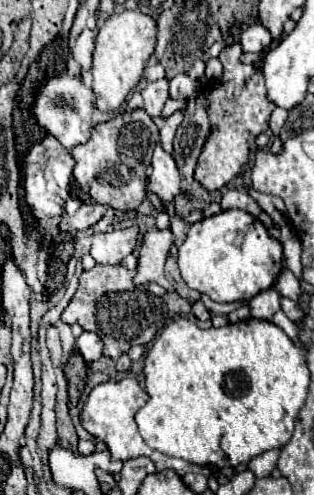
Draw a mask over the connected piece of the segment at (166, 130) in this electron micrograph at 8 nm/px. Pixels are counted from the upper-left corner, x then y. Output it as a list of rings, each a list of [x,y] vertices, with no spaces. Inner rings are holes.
[[[176,110],[176,112],[160,126],[160,142],[162,142],[162,146],[166,148],[166,152],[172,152],[172,138],[174,138],[174,132],[176,132],[176,128],[180,126],[182,118],[184,118],[184,110]]]

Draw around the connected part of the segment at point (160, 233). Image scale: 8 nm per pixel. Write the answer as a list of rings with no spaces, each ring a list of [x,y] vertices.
[[[150,230],[144,234],[138,258],[138,274],[134,278],[136,286],[154,282],[166,290],[172,290],[170,282],[164,276],[164,264],[172,244],[174,244],[174,234],[170,230]]]

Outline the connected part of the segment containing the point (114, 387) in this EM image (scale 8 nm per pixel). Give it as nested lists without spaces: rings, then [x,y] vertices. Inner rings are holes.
[[[124,378],[120,382],[104,382],[100,386],[96,386],[90,396],[88,396],[88,402],[84,404],[84,412],[80,416],[80,422],[82,426],[92,434],[96,436],[96,440],[102,440],[106,442],[110,454],[114,460],[130,460],[130,458],[138,458],[138,456],[148,456],[154,464],[156,464],[156,472],[162,472],[162,470],[176,470],[180,476],[188,474],[188,472],[200,472],[204,476],[210,476],[212,472],[208,468],[200,468],[200,466],[194,466],[186,460],[180,460],[180,458],[172,458],[172,456],[166,456],[166,454],[160,454],[152,448],[148,448],[142,440],[142,436],[138,434],[138,428],[136,428],[136,422],[134,422],[134,414],[146,404],[148,400],[148,394],[146,390],[134,380],[134,378]]]

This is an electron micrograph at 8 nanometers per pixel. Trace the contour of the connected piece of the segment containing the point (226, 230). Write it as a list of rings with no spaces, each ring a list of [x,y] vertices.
[[[224,210],[216,216],[192,224],[186,242],[178,248],[178,268],[190,288],[206,294],[214,302],[238,302],[250,300],[258,292],[274,286],[278,274],[282,272],[282,256],[282,244],[268,234],[268,230],[258,218],[244,210]]]

